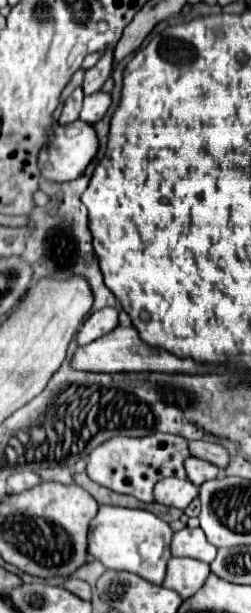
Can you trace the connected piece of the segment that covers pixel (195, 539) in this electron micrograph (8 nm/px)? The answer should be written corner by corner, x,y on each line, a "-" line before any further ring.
184,527
172,535
172,545
170,545
172,557
192,557
204,563
212,563
216,557
216,547
208,543
204,537
204,531

